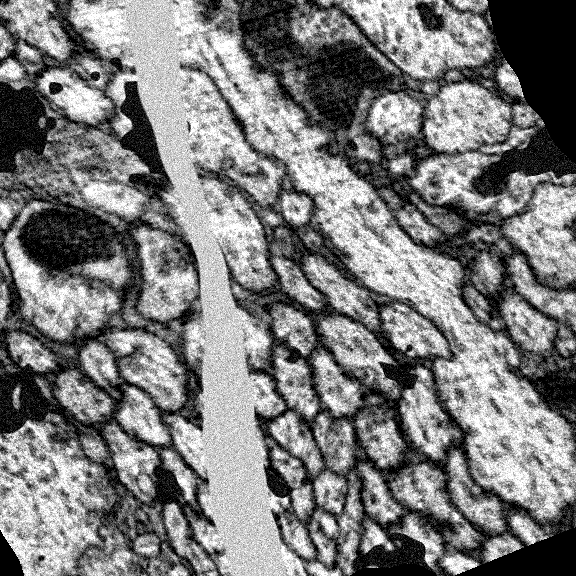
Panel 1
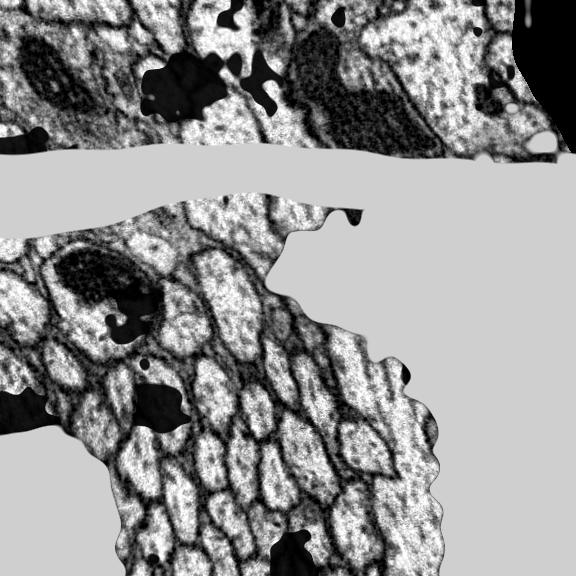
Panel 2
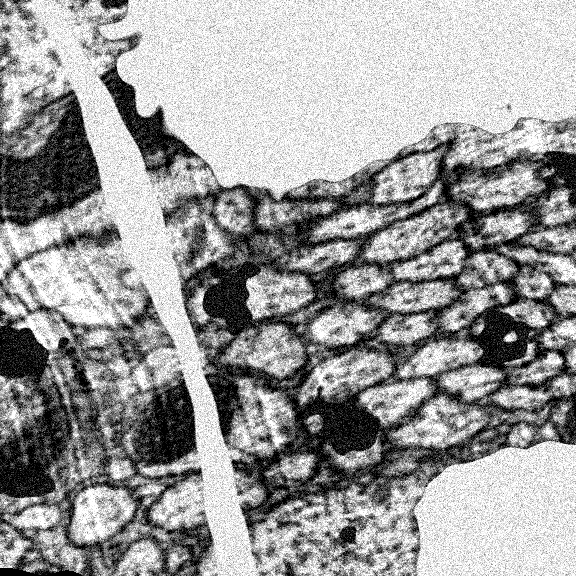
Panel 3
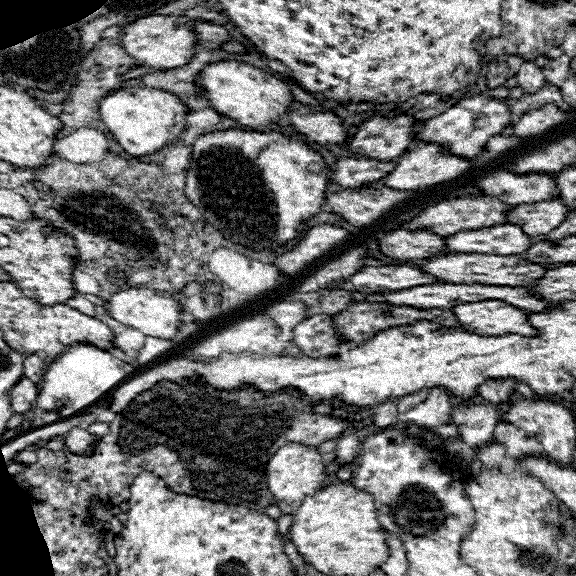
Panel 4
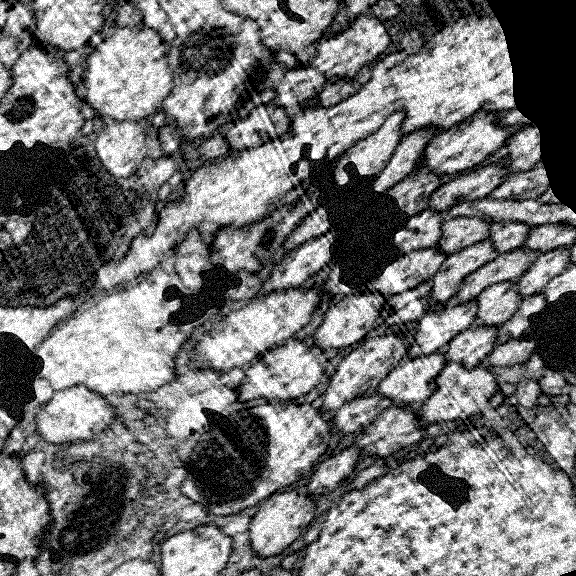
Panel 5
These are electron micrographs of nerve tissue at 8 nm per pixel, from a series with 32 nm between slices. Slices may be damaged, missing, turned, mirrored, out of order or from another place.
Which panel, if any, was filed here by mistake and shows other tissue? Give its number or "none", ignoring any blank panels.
none

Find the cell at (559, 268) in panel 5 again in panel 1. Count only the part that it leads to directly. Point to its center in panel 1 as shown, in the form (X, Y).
(292, 531)

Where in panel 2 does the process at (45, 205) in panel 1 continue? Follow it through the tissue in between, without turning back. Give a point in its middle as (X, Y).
(104, 308)

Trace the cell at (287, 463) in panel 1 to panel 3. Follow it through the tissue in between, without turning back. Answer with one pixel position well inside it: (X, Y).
(521, 312)

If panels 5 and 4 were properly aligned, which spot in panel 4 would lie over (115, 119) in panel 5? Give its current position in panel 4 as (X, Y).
(303, 502)

